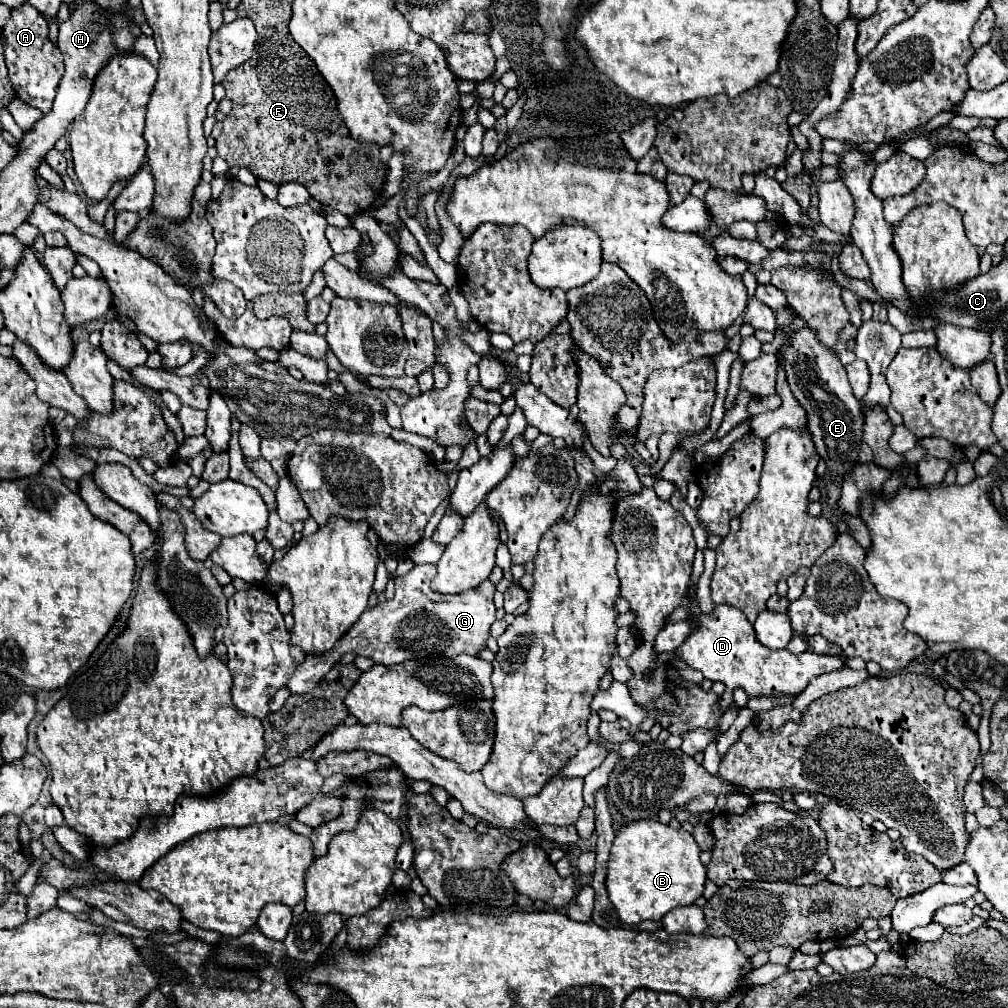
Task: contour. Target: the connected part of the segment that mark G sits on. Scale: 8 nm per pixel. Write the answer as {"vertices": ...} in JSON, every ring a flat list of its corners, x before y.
{"vertices":[[416,565,406,575,400,575,396,581,396,593,392,599,384,599,374,607,368,607,362,617,348,629,348,633,334,645,332,651,324,655,306,655,304,663,292,679,288,681,290,693,310,693,316,683,340,661,344,653,356,653,372,659,374,663,382,665,396,665,410,659,424,659,430,655,444,655,444,657,456,657,460,653,468,653,472,657,478,657,482,649,486,649,486,639,490,637,490,625,496,621,496,607,494,607,494,591,496,585,492,581,484,581,476,587,476,591,460,593,460,595,440,595,438,591,432,591,430,581,436,575,436,565]]}

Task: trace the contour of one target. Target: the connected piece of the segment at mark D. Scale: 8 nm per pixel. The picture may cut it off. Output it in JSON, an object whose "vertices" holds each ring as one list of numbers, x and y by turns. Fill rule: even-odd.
{"vertices":[[692,581,688,585,688,593,692,595,684,599,684,605,692,611,690,619,692,633,676,649,676,657,688,663,692,669,702,671,706,679,726,683,726,691,720,700,722,707,726,708,733,703,733,691,736,687,742,687,748,693,748,697,780,695,780,693,798,695,804,691,804,687,812,677,846,667,844,655,818,655,814,651,804,651,800,655,794,655,786,649,770,651,768,647,760,645,760,641,754,637,754,629,740,609,724,603,724,605,714,605,712,613,702,613]]}

